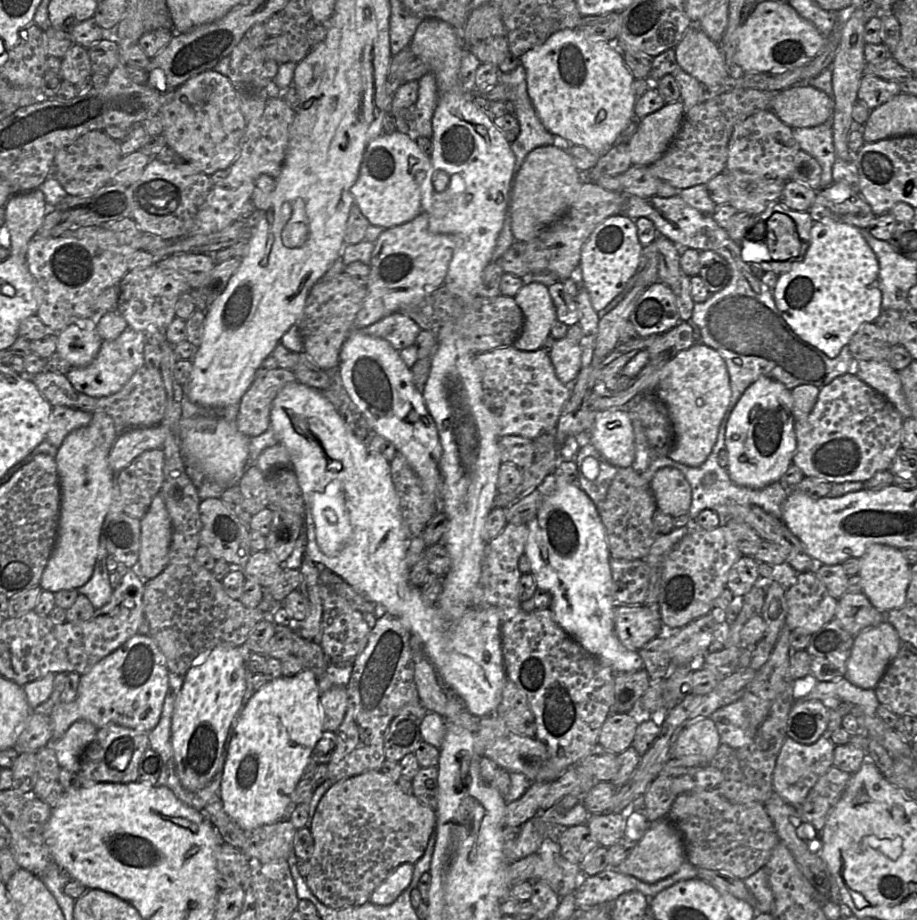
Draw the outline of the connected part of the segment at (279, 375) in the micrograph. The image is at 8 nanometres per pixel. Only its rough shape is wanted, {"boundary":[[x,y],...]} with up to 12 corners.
{"boundary":[[277,368],[255,378],[242,397],[238,430],[249,438],[270,427],[278,392],[296,381]]}

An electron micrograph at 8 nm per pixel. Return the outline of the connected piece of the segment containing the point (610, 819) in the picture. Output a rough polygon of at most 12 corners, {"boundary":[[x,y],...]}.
{"boundary":[[590,814],[586,824],[608,848],[624,836],[626,814]]}

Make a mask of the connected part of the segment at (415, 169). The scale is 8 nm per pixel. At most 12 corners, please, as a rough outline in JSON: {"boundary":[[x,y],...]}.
{"boundary":[[396,130],[367,145],[350,191],[387,229],[422,212],[431,160]]}

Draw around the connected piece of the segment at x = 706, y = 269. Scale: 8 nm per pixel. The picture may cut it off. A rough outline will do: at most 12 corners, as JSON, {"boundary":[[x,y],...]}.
{"boundary":[[714,251],[699,256],[700,277],[710,294],[731,280],[728,262]]}

